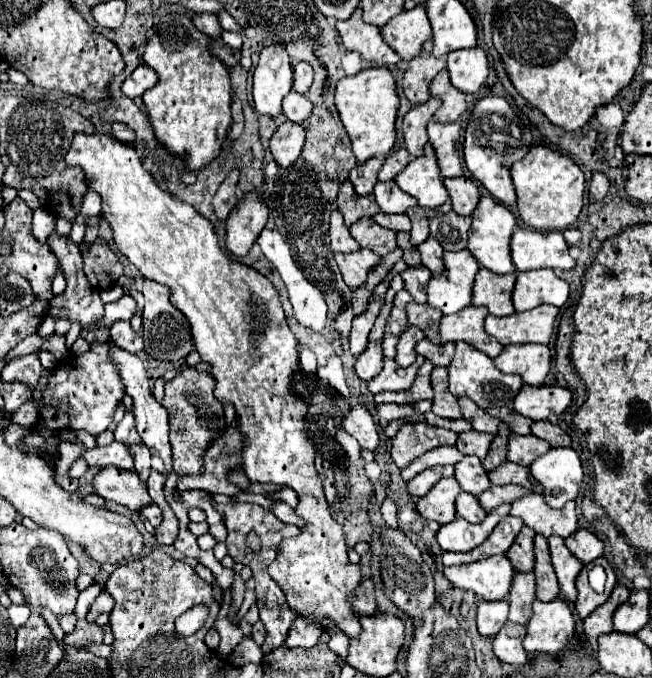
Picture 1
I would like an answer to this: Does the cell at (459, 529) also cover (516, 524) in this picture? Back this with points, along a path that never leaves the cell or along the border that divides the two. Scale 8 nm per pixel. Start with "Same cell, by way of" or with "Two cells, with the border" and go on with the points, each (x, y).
Two cells, with the border (444, 552), (469, 552), (475, 550), (475, 547), (478, 547), (488, 539), (491, 531), (495, 530), (497, 523), (500, 523), (503, 517), (509, 516)

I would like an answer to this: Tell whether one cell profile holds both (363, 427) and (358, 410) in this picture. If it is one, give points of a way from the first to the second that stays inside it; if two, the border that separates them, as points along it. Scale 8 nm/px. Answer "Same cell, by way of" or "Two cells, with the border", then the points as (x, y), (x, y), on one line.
Same cell, by way of (361, 419)

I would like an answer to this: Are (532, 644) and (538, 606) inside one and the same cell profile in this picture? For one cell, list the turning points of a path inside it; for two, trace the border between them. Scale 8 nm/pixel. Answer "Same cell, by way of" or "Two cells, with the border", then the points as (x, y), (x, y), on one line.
Same cell, by way of (550, 625)

